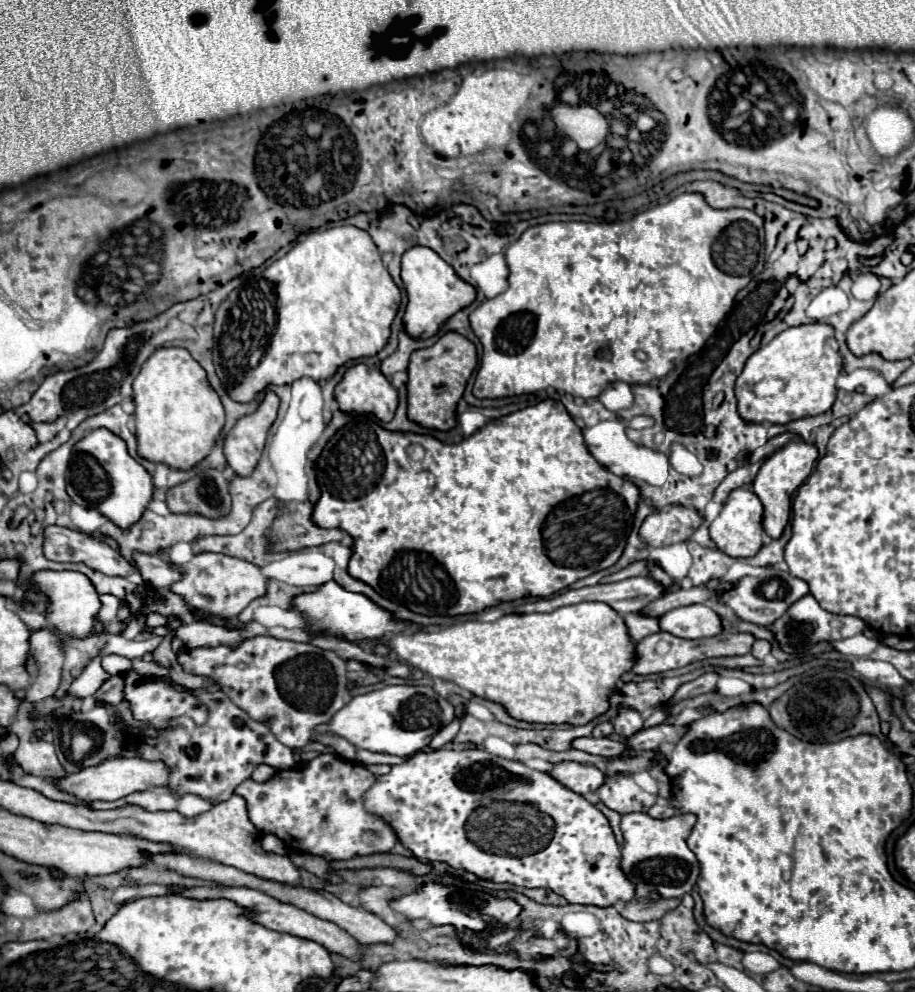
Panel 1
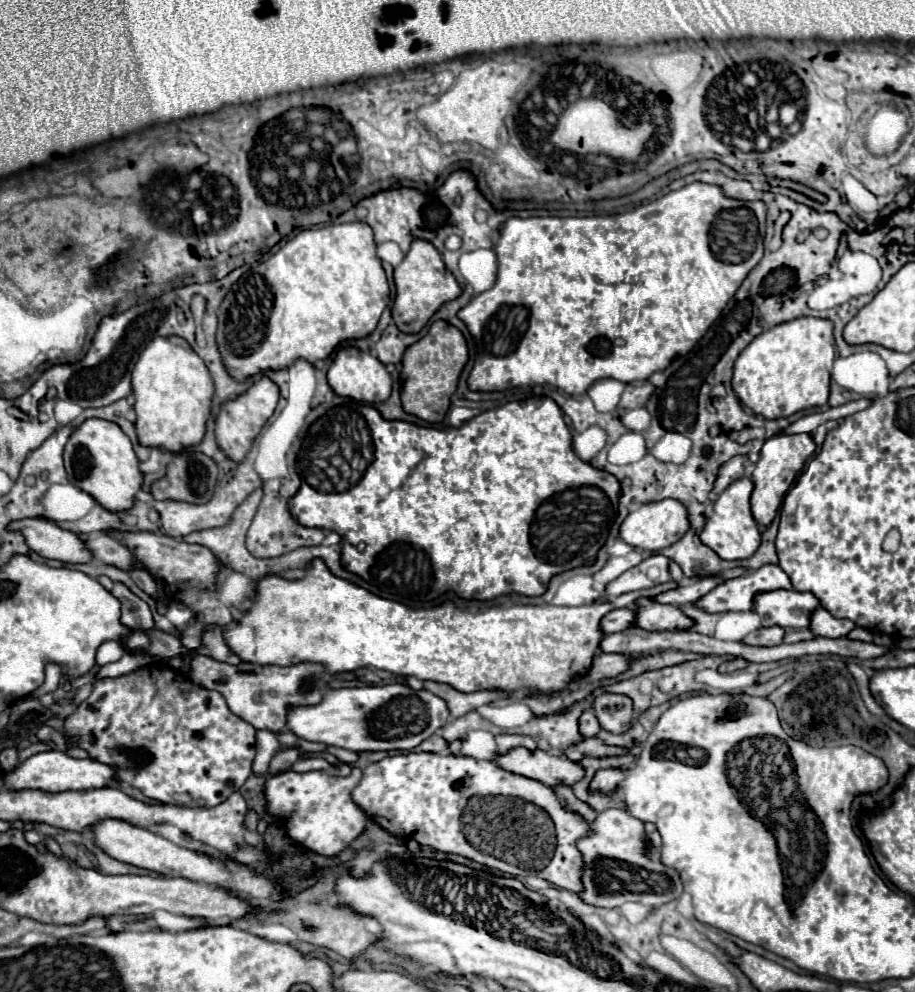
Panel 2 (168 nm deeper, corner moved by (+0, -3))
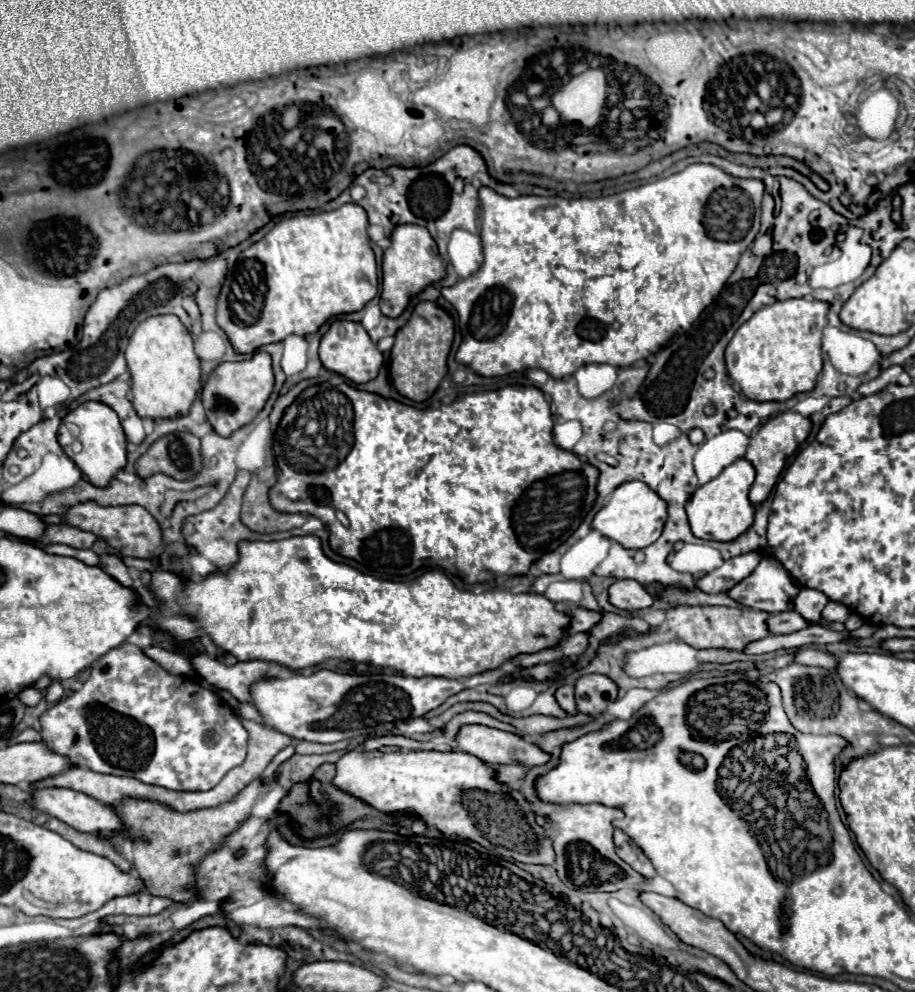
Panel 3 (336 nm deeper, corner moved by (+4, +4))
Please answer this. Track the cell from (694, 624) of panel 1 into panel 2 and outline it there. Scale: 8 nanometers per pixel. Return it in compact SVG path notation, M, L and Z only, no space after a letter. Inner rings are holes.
M652 598L634 600L636 624L644 630L688 630L692 622L680 614L680 608L670 604L658 604Z

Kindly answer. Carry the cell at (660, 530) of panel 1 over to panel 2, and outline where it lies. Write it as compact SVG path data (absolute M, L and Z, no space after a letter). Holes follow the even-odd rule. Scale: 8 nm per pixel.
M664 498L658 502L646 502L638 510L630 512L620 524L618 538L634 548L642 548L648 552L660 552L662 548L668 548L674 542L678 542L686 534L686 530L688 530L688 512L684 510L684 504L672 498Z

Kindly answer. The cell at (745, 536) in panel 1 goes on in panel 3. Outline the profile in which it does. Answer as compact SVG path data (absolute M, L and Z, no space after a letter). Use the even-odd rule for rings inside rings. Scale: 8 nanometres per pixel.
M738 459L730 467L726 467L716 479L696 489L696 493L686 503L686 513L690 519L692 533L698 539L712 541L734 541L742 533L746 533L754 523L754 507L748 501L750 485L754 483L754 467L746 459Z

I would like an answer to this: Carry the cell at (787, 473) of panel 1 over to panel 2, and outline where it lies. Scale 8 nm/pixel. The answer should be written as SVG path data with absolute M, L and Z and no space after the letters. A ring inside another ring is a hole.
M776 434L764 442L756 468L752 472L754 492L750 498L752 514L758 524L768 526L774 520L784 494L790 490L798 472L802 470L804 462L814 454L814 450L816 450L816 444L812 440L812 434Z

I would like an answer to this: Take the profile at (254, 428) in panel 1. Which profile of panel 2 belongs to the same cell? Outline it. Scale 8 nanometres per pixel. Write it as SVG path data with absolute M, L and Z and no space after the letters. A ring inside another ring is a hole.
M262 376L246 392L238 394L236 398L226 400L222 404L220 414L216 416L216 428L214 428L214 432L216 432L218 446L226 452L228 458L232 458L234 462L240 462L240 458L244 458L248 454L250 444L258 436L258 432L262 430L262 426L266 424L266 420L272 416L276 404L278 404L278 386L268 376Z

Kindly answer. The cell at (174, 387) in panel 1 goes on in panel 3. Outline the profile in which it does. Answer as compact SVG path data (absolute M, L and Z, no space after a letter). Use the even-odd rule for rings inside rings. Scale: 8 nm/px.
M176 315L148 317L130 337L126 363L132 375L132 405L142 419L176 419L188 415L202 383L200 359L194 353L192 335Z

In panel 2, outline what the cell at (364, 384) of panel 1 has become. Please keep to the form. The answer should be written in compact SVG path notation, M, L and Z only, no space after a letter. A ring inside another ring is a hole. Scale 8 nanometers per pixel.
M340 348L328 368L328 384L340 396L348 396L366 404L380 404L388 400L392 390L392 380L386 366L372 356L370 352L362 352L358 348Z

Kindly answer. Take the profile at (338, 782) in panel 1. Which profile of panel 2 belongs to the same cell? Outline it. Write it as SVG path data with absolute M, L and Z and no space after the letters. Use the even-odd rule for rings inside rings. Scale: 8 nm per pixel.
M352 768L350 776L344 778L330 776L326 772L280 772L266 782L266 810L268 814L280 818L288 830L288 836L304 848L322 856L336 856L364 830L368 820L366 814L350 798L352 786L360 782L360 774L360 768Z

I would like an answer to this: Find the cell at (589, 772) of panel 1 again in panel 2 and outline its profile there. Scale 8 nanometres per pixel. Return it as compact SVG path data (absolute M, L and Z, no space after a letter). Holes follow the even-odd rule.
M522 746L512 748L496 756L496 764L506 772L538 780L546 786L556 786L558 782L572 786L584 776L584 770L576 762L552 756L540 748L536 750L528 750Z

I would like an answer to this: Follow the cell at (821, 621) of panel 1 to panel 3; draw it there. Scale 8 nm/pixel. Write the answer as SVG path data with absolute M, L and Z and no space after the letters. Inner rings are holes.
M830 601L822 611L822 617L828 623L844 623L848 619L848 615L850 615L850 609L844 607L842 603L834 603L834 601Z

